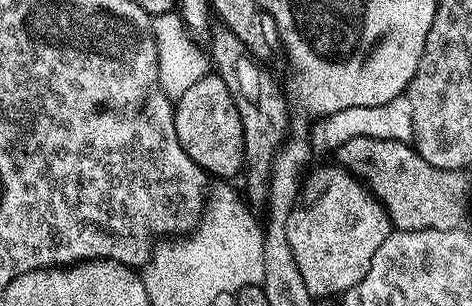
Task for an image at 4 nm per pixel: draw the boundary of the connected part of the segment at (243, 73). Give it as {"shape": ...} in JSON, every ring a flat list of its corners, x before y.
{"shape":[[220,24,217,27,216,31,214,31,215,29,211,31,211,34,213,34,210,60,214,65,215,73,219,74,221,80,230,88,230,92,234,96,234,104,238,108,238,116,242,120,244,164,246,175,248,174,248,194,254,201,263,203,268,193,268,172,272,169,272,162,276,159,276,151,280,149,282,139,285,137,284,128,288,124,288,104,284,100,284,96,275,80,252,59,255,57,250,53,248,47,244,46,242,40,238,40,238,36,228,30,227,26]]}

